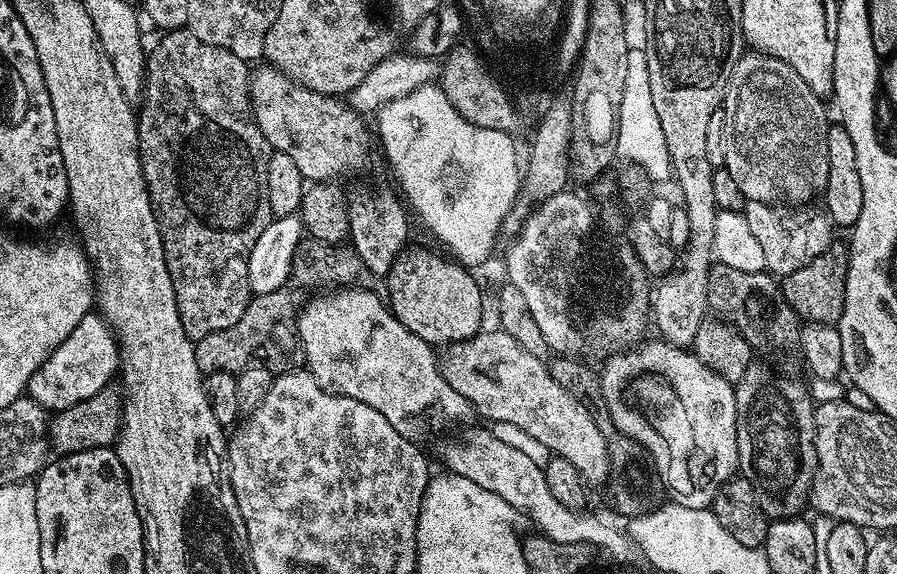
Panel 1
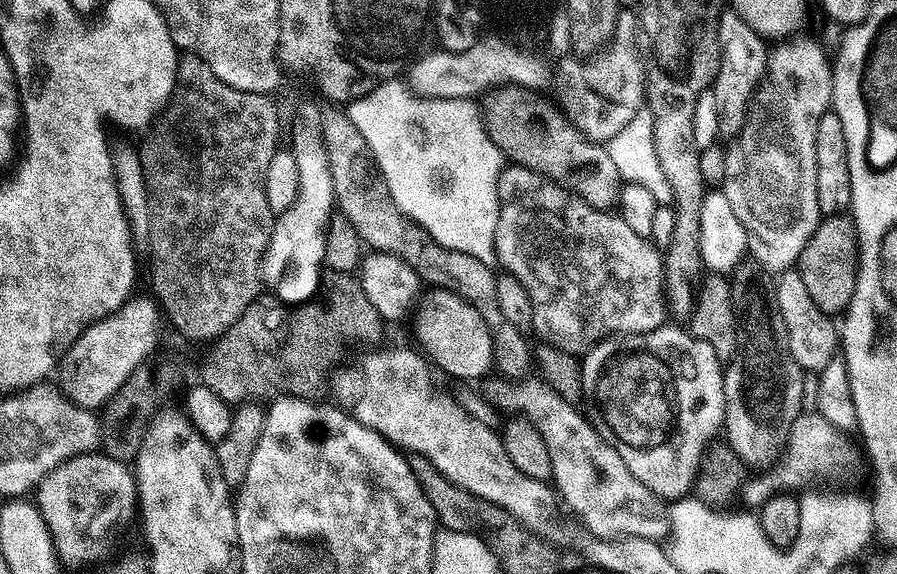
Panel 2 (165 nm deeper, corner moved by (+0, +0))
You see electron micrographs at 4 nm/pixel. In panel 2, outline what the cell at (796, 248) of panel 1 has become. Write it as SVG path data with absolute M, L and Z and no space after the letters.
M796 34L791 38L781 39L779 42L773 43L768 48L768 65L764 67L764 76L756 85L755 92L752 93L751 101L746 109L744 123L740 125L736 136L732 141L726 144L726 178L722 185L722 190L729 200L730 206L734 209L734 214L738 214L738 222L742 222L742 226L748 232L749 237L755 243L751 245L750 252L754 259L761 266L768 269L769 273L779 274L791 269L797 263L802 254L802 250L806 246L806 242L810 242L810 238L814 234L814 230L821 222L820 211L818 210L818 162L816 161L816 124L822 118L824 112L829 111L832 103L832 68L830 60L824 57L824 52L820 49L820 44L816 40L811 40L805 34Z

